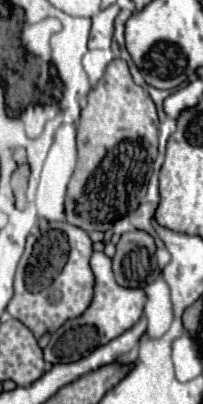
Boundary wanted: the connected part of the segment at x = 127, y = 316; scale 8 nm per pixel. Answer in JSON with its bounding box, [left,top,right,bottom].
[43,252,145,366]

